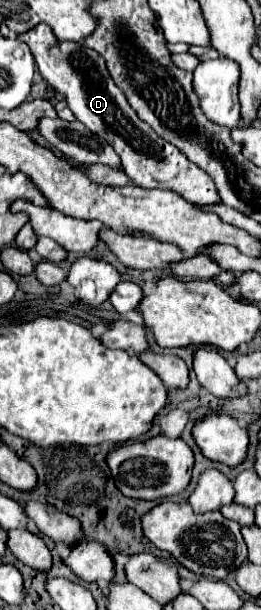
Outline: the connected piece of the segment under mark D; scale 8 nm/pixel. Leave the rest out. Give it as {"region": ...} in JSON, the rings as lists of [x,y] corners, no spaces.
{"region":[[[44,23],[32,27],[32,31],[26,31],[24,35],[18,35],[18,39],[30,45],[42,77],[66,97],[76,119],[114,147],[122,161],[122,169],[136,185],[144,189],[170,189],[196,205],[222,203],[212,177],[200,171],[198,165],[188,161],[172,143],[158,137],[148,123],[136,117],[136,111],[128,105],[124,93],[120,93],[120,87],[116,87],[112,81],[100,53],[94,49],[84,49],[82,43],[56,41]]]}

